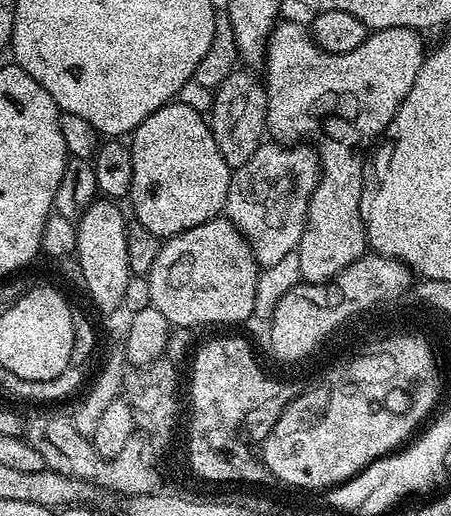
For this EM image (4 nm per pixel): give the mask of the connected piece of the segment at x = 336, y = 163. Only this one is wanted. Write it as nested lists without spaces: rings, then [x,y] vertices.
[[[280,21],[276,23],[271,31],[271,36],[267,39],[267,57],[265,60],[265,72],[267,71],[267,83],[265,79],[265,127],[269,132],[272,140],[278,141],[284,145],[295,145],[300,141],[310,141],[315,150],[319,153],[319,165],[321,174],[319,176],[319,184],[316,185],[314,193],[311,194],[309,201],[309,209],[307,210],[307,224],[303,230],[303,236],[297,248],[297,254],[301,261],[301,273],[303,274],[302,282],[304,284],[326,284],[332,282],[333,279],[349,266],[350,263],[363,258],[365,248],[367,247],[367,229],[365,226],[365,195],[363,199],[363,150],[378,137],[379,134],[386,132],[390,128],[391,123],[395,119],[397,109],[401,105],[401,101],[405,101],[405,97],[409,93],[409,89],[413,89],[413,81],[417,77],[417,73],[421,69],[425,58],[425,50],[423,51],[423,38],[420,32],[410,27],[390,27],[384,31],[371,31],[366,41],[361,45],[357,45],[357,49],[353,49],[353,53],[345,53],[344,55],[334,55],[328,51],[320,51],[315,40],[312,39],[310,30],[306,26],[303,27],[299,23],[286,23]]]

